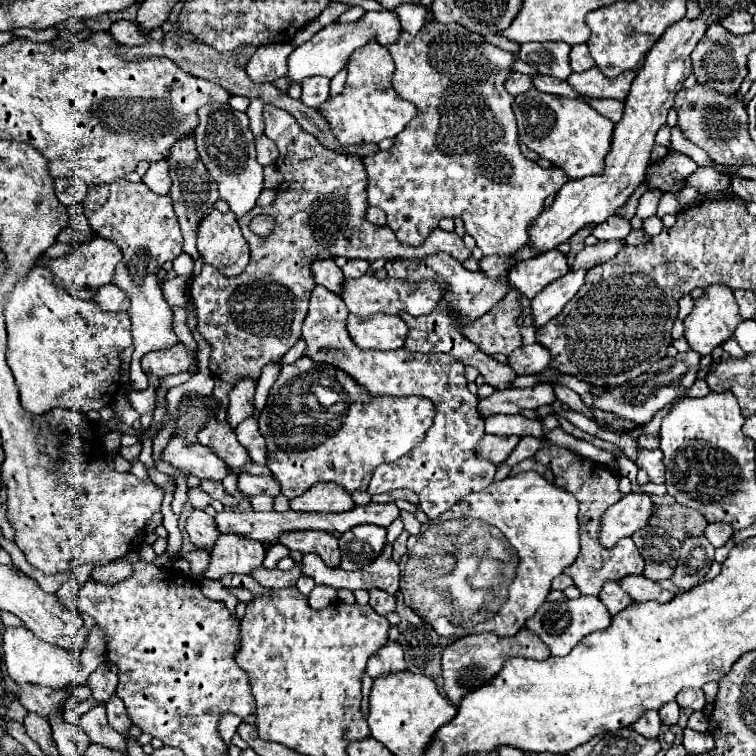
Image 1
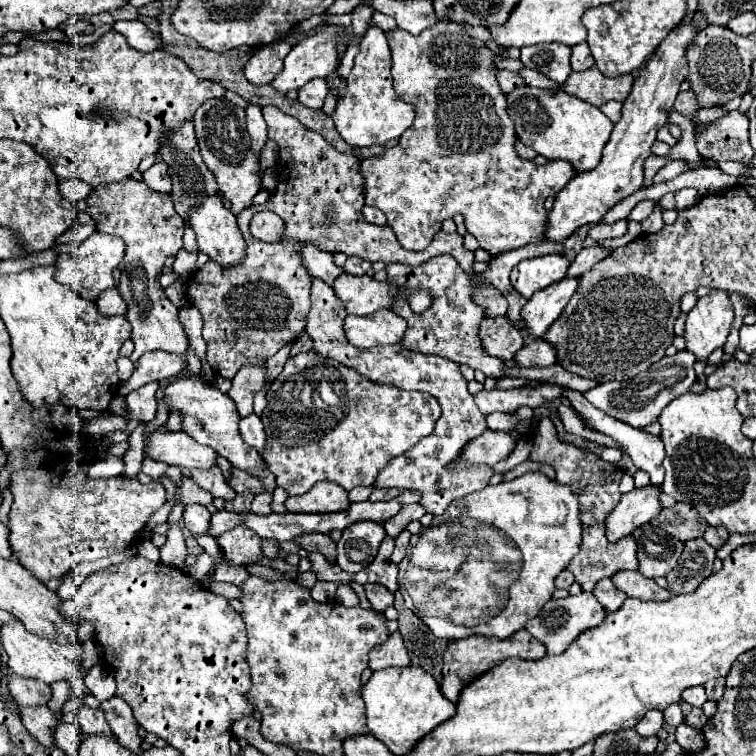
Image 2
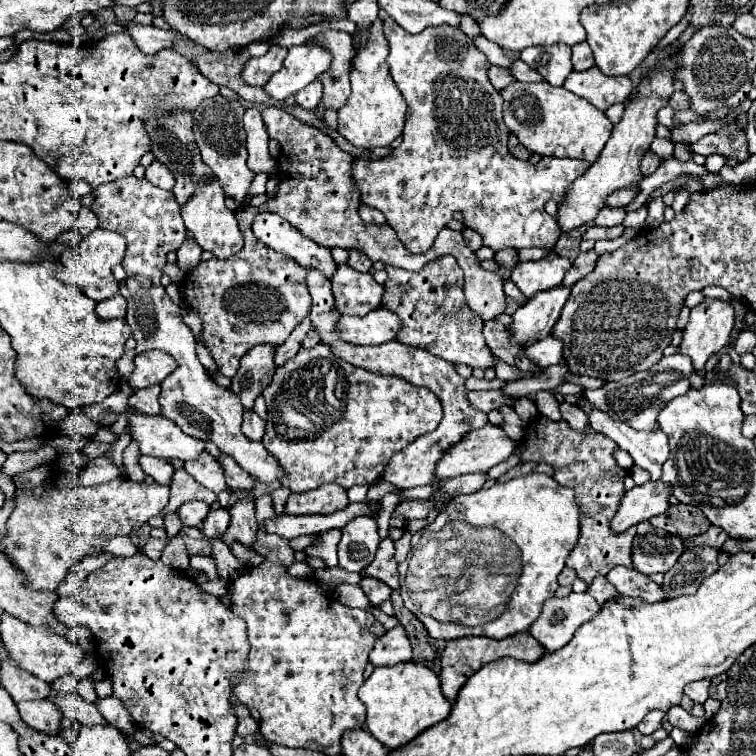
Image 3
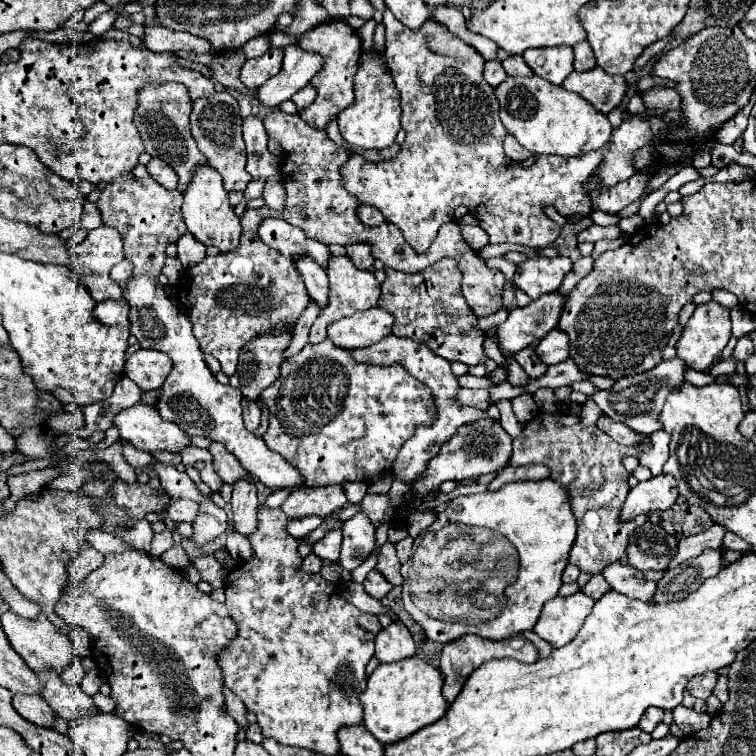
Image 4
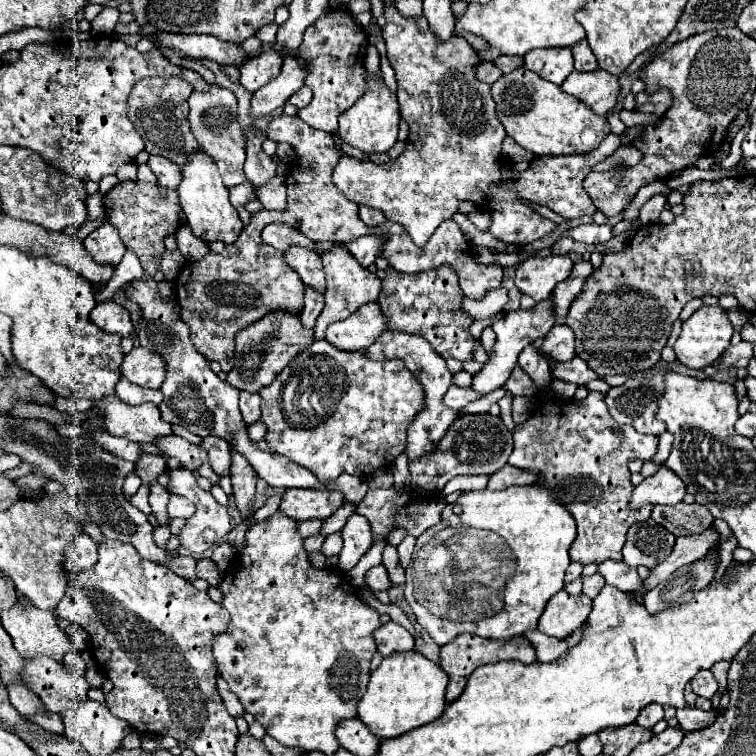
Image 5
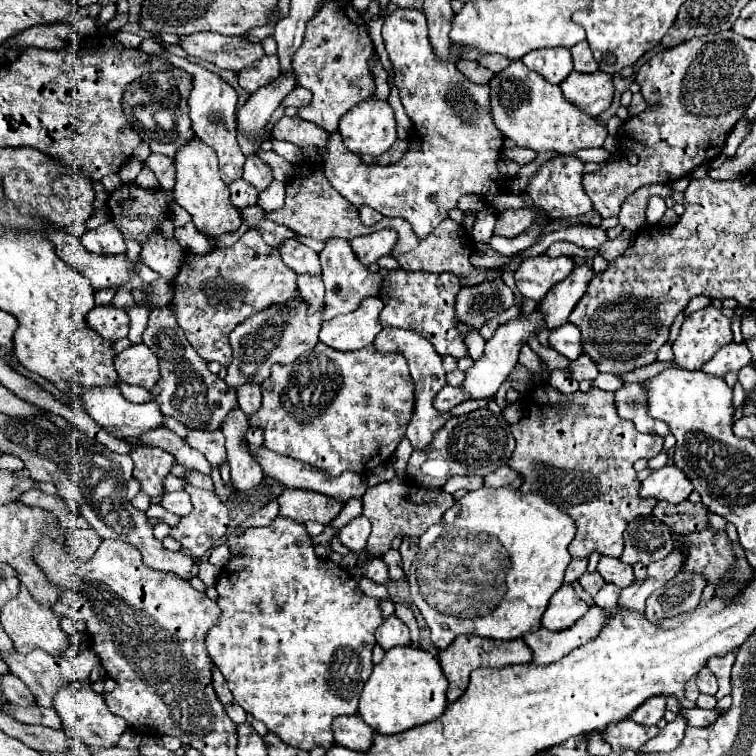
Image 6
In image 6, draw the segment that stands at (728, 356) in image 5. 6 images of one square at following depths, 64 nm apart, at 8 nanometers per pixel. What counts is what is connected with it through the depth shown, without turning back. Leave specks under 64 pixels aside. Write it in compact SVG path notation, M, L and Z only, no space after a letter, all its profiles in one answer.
M728 344L724 346L720 352L716 352L716 356L704 364L702 372L712 374L712 376L726 376L728 372L738 372L740 368L748 366L752 360L750 350L746 344Z

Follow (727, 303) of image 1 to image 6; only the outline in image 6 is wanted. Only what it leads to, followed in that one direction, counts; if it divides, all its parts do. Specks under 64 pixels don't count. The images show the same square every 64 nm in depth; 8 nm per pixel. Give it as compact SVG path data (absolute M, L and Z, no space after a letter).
M706 306L686 316L680 336L672 344L674 360L684 370L700 370L724 344L732 342L730 320L722 310Z

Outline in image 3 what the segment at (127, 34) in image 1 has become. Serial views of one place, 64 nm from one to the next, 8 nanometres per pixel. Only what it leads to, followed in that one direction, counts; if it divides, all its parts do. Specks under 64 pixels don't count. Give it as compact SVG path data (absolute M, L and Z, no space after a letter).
M122 22L122 26L128 30L134 44L144 54L156 54L164 48L172 48L174 40L178 36L174 30L162 30L162 28L156 28L156 26L142 26L142 24L136 24L136 22Z

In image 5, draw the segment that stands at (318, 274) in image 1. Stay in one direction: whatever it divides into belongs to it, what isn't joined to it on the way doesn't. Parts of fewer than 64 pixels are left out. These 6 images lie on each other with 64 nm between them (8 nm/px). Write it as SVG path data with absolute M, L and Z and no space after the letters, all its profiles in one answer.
M272 222L272 224L264 226L262 240L266 244L274 246L280 252L286 252L290 246L302 246L302 248L312 248L312 252L316 252L318 256L322 256L322 250L316 246L316 242L308 240L300 230L290 228L284 222Z

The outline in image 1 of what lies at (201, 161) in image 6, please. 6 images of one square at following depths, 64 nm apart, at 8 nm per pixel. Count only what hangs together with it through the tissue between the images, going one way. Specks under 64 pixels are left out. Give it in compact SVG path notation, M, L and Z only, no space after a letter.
M216 208L200 222L198 252L206 264L214 266L226 278L232 278L248 266L250 250L232 212L222 214Z

